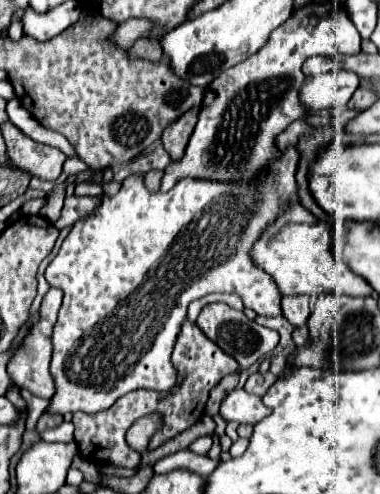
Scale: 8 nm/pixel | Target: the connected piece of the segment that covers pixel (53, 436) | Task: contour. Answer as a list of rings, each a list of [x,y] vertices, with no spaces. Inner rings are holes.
[[[63,422],[57,428],[43,430],[39,436],[45,442],[73,442],[73,424],[71,422]]]

